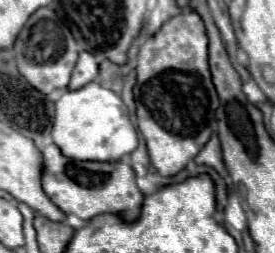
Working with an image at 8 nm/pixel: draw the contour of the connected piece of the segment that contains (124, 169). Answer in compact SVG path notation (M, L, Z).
M47 145L43 149L45 157L45 173L43 173L43 189L47 197L65 213L73 213L83 221L93 219L101 213L123 213L119 215L123 221L139 219L143 193L135 183L135 171L127 161L117 163L97 163L97 161L73 161L67 159L59 147Z

